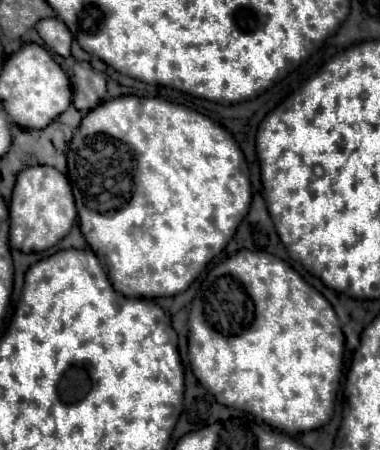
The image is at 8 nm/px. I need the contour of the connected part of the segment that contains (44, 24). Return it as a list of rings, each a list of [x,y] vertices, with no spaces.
[[[42,18],[36,24],[36,30],[40,34],[40,38],[46,42],[46,46],[60,54],[60,56],[68,56],[70,54],[70,44],[72,44],[72,32],[66,28],[66,24],[60,18]]]

